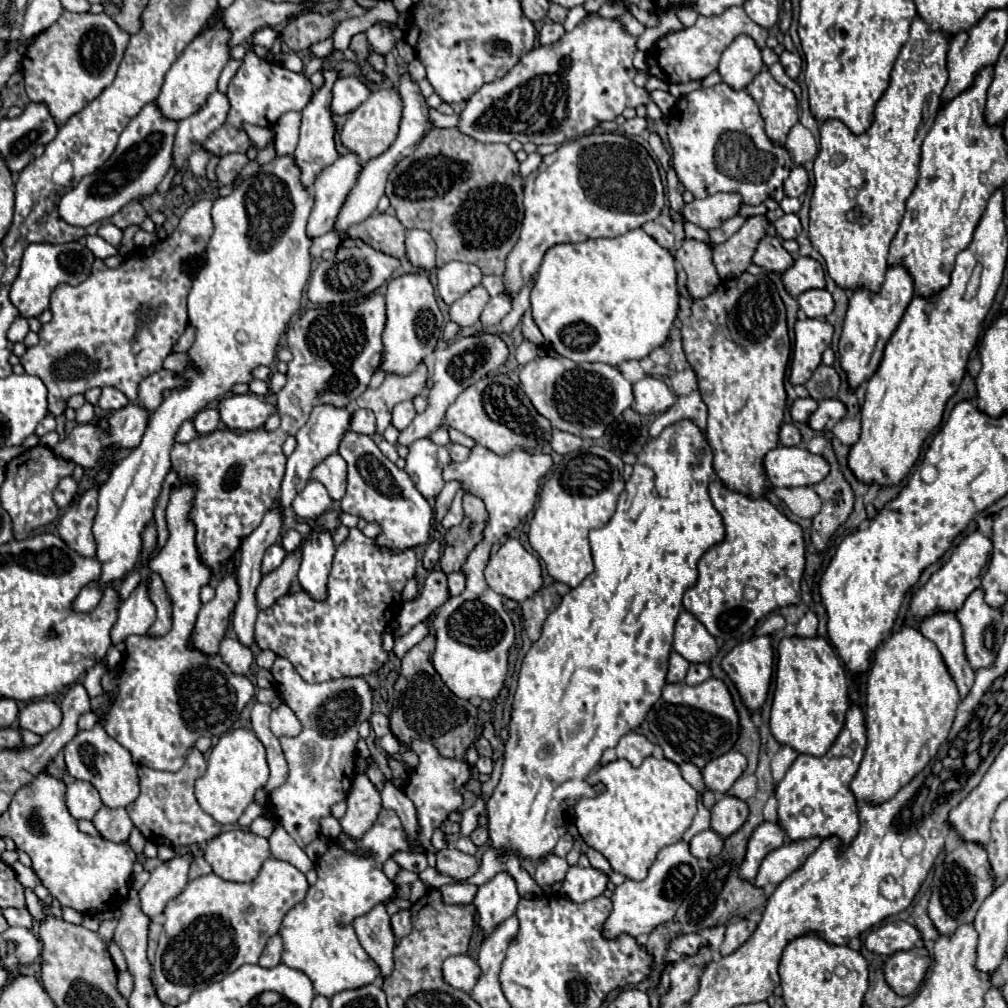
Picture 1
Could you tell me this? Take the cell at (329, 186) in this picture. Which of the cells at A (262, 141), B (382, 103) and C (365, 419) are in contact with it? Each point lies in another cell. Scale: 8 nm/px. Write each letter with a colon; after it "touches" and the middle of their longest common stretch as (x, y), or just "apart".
A: apart
B: touches (357, 155)
C: apart

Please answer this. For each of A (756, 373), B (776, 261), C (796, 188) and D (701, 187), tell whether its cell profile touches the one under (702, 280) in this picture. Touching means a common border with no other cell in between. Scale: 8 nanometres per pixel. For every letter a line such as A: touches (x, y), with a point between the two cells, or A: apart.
A: touches (710, 293)
B: apart
C: apart
D: apart

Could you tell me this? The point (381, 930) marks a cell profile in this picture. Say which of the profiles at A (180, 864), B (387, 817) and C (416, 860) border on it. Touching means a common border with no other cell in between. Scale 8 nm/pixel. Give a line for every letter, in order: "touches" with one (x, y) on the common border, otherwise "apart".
A: apart
B: touches (360, 943)
C: apart

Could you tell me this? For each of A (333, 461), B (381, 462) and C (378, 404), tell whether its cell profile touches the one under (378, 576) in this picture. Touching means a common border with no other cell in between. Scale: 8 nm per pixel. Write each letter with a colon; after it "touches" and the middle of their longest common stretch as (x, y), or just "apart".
A: apart
B: touches (389, 548)
C: apart

